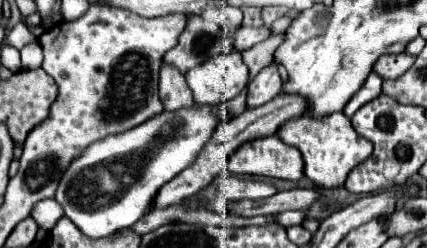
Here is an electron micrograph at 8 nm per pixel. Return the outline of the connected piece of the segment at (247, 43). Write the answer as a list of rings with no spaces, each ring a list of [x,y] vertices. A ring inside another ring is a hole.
[[[241,26],[239,32],[233,32],[231,34],[231,40],[233,40],[233,50],[241,52],[241,50],[247,50],[263,40],[267,40],[271,36],[271,26],[261,26],[261,28],[245,28]]]

